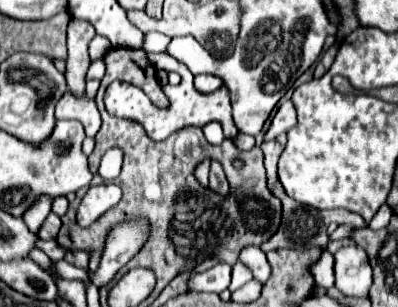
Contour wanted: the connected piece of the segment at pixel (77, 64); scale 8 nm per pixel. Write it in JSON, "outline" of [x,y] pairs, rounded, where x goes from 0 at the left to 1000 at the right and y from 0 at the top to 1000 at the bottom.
{"outline":[[[176,65],[168,88],[168,163],[163,251],[173,290],[201,316],[214,306],[214,248],[229,195],[221,173],[226,130],[241,117],[236,85],[206,65]]]}

